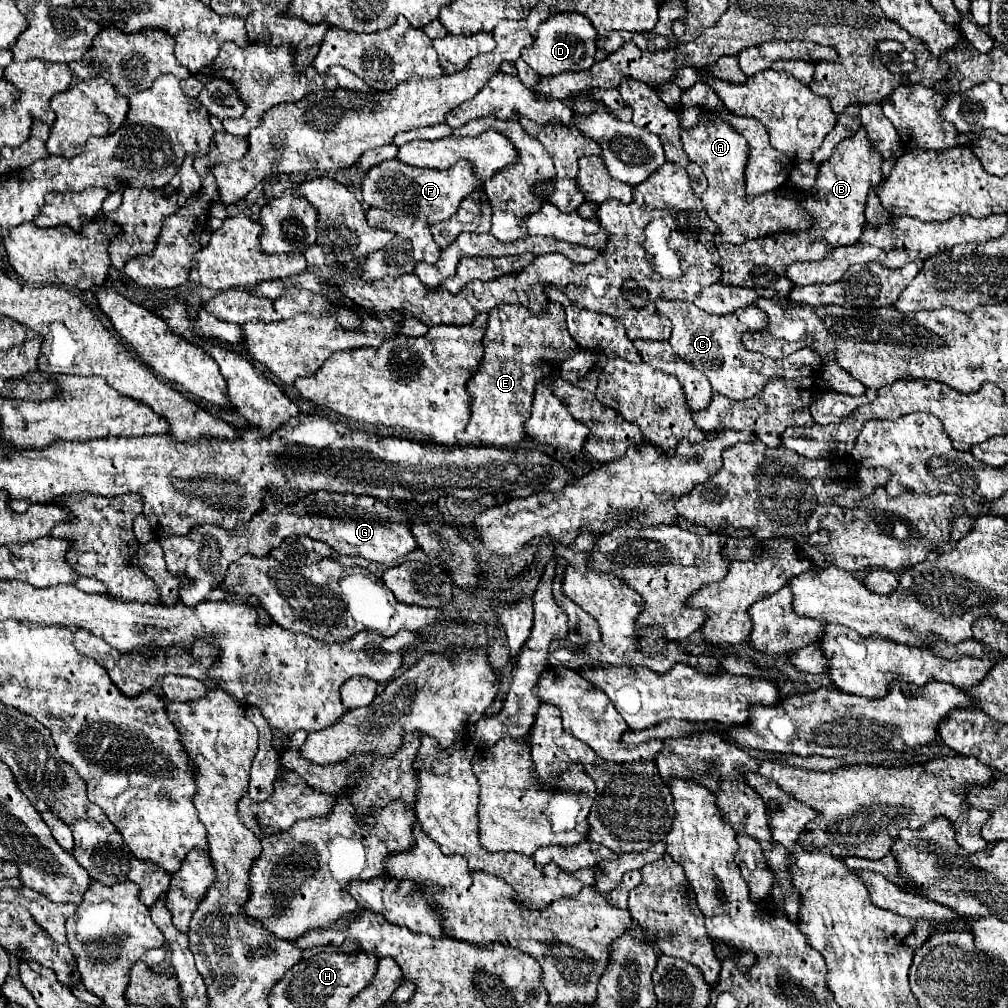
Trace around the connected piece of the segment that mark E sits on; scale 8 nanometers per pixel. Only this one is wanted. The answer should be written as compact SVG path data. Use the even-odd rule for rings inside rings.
M549 302L547 318L531 314L531 310L521 304L501 304L489 312L483 346L483 364L467 386L467 392L471 392L473 398L471 420L458 440L467 444L517 446L525 438L525 420L531 414L535 384L545 372L555 372L555 368L559 368L559 364L575 352L577 342L567 332L561 304Z

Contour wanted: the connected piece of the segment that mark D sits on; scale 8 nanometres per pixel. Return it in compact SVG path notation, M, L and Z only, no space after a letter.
M561 12L559 16L551 16L539 26L539 34L533 46L521 50L521 58L539 74L539 76L555 76L561 72L581 72L589 70L595 64L595 50L597 50L597 36L595 28L585 16L575 12Z

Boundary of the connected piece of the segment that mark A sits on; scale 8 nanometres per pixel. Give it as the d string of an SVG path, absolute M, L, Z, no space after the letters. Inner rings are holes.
M715 112L711 116L699 120L697 126L681 132L681 144L687 152L687 158L701 166L703 174L709 180L707 192L701 196L709 218L717 225L715 243L742 244L749 238L765 238L777 232L807 232L813 228L815 218L799 206L797 188L785 186L775 192L765 192L755 200L747 200L745 196L745 164L749 156L747 140L731 128L725 120L721 120Z

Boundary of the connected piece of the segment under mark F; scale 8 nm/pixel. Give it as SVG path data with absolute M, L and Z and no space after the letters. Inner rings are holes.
M393 158L367 170L361 180L361 196L367 206L407 214L423 212L429 224L437 224L451 218L459 208L461 200L479 188L481 184L479 180L475 180L475 174L471 172L471 166L465 160L459 160L449 170L429 170L429 168L421 170Z

